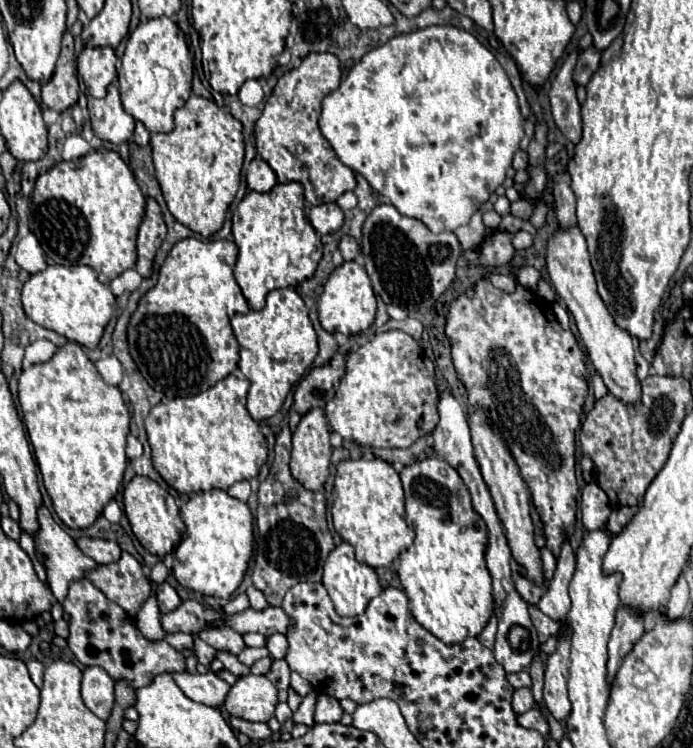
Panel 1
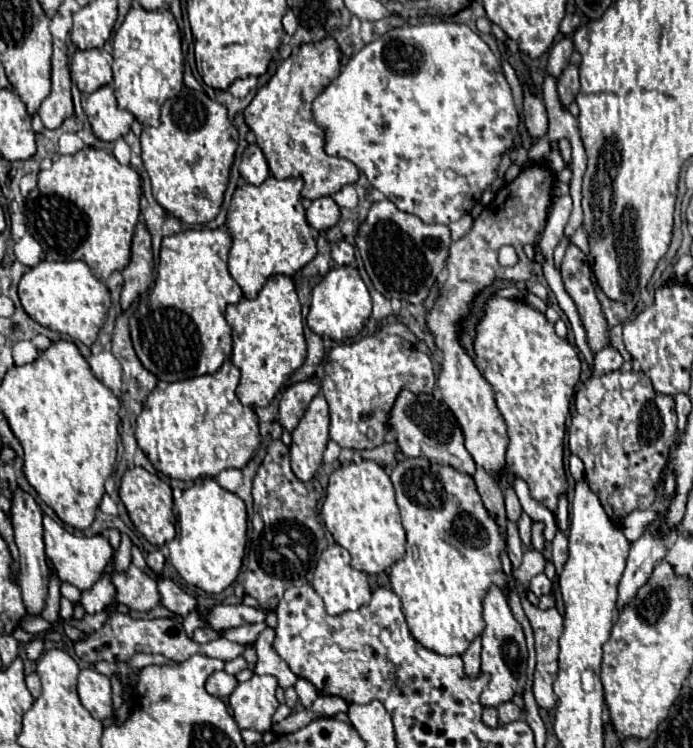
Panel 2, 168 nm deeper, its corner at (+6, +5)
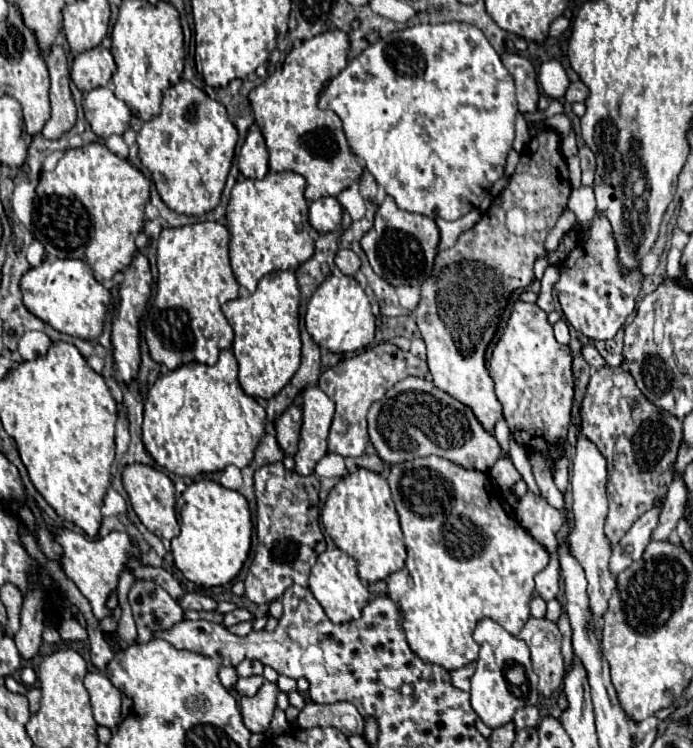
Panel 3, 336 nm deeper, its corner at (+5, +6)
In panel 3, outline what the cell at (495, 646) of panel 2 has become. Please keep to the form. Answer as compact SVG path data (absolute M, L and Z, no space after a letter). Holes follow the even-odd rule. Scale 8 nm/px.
M481 619L473 633L475 641L481 645L477 657L477 669L471 677L471 707L479 719L495 729L513 719L513 713L523 705L539 705L537 675L531 669L529 647L523 639L505 631L493 619Z

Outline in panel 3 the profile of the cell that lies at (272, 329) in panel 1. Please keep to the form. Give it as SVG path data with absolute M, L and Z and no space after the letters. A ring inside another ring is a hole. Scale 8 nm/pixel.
M273 271L265 275L253 295L227 301L223 313L235 331L233 355L239 363L239 383L243 391L253 399L271 399L291 381L301 365L299 287L295 273Z

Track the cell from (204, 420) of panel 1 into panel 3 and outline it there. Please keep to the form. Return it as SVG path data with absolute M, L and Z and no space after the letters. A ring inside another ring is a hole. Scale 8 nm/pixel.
M223 351L219 361L209 367L201 363L187 363L177 371L161 375L147 393L145 419L143 419L143 445L155 463L179 477L195 477L199 473L215 473L227 465L239 469L247 467L253 451L265 433L265 409L249 395L243 393L237 381L237 359L231 351Z

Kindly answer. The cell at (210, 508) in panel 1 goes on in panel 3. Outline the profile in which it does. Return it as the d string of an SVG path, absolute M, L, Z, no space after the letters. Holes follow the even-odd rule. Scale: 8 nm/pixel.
M201 479L191 483L185 489L183 499L185 499L185 505L181 509L181 533L179 537L171 541L171 553L173 553L177 569L199 587L217 587L217 585L225 585L233 581L237 573L241 571L251 547L253 523L251 523L251 511L249 511L247 499L239 491L225 489L223 485L211 479Z

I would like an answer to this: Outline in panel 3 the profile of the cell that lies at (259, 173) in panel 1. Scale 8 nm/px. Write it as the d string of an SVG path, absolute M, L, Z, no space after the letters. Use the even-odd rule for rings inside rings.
M251 129L237 159L239 171L249 179L263 179L269 173L269 153L259 129Z

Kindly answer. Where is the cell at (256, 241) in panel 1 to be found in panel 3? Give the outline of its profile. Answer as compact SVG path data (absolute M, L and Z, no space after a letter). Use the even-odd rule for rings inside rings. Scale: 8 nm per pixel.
M293 171L267 173L265 179L243 179L235 183L227 205L227 229L231 233L229 257L237 283L251 293L257 289L261 277L273 271L295 269L311 259L315 235L311 235L311 227L301 233L295 227L295 223L309 223L303 191L305 179Z

